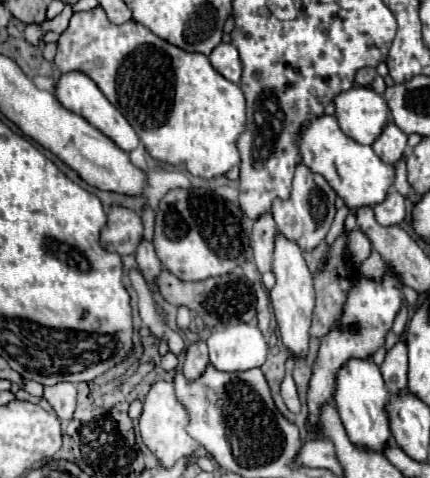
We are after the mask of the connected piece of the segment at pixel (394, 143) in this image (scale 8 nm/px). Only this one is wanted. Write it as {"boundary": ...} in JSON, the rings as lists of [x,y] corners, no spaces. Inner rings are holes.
{"boundary":[[[391,121],[391,123],[387,123],[387,127],[379,135],[379,139],[373,143],[373,151],[385,163],[395,165],[401,159],[405,145],[407,145],[407,135]]]}

